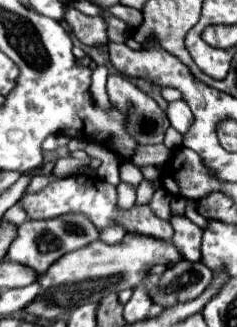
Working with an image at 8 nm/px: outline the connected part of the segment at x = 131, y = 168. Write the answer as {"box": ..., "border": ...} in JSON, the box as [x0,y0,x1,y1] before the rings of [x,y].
{"box":[121,163,143,187],"border":[[[123,163],[121,165],[121,181],[137,187],[143,181],[143,175],[141,175],[139,167],[135,167],[133,163]]]}

